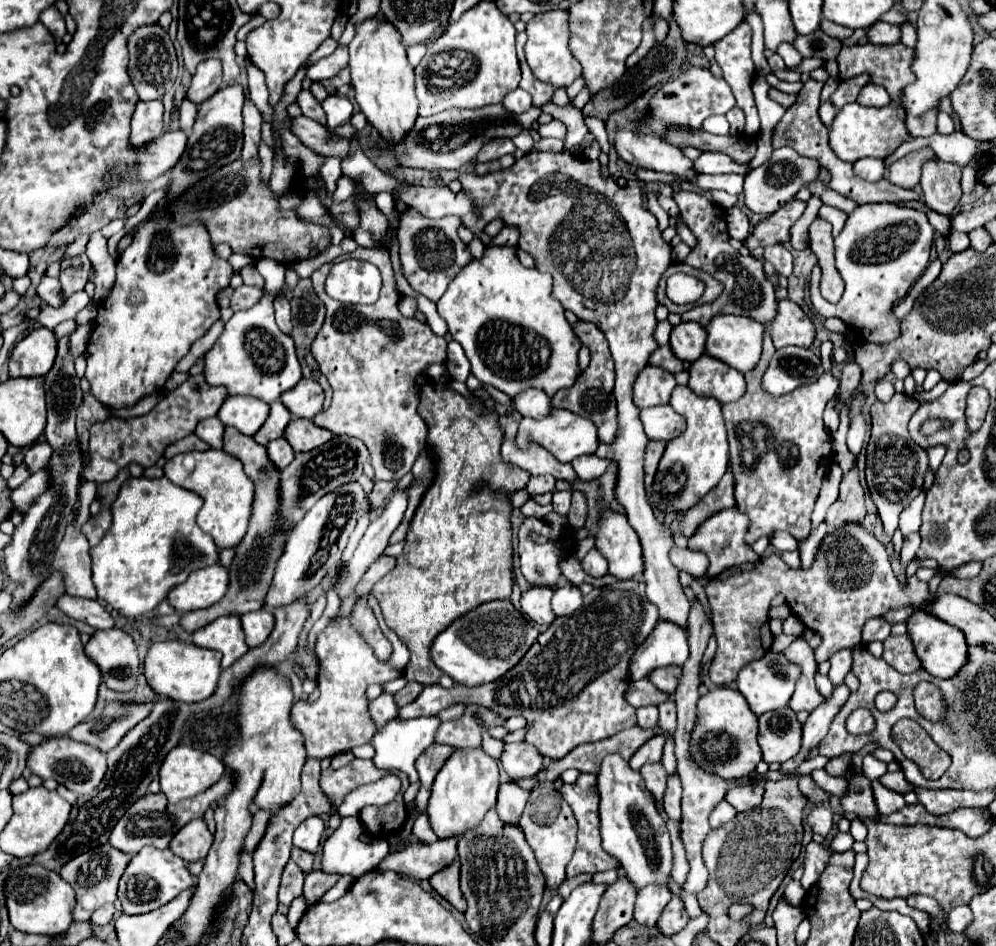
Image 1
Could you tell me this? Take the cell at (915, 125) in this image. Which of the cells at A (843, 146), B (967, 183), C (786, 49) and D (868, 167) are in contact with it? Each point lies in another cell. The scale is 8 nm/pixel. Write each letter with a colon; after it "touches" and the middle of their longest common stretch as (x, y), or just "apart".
A: touches (907, 127)
B: apart
C: apart
D: apart

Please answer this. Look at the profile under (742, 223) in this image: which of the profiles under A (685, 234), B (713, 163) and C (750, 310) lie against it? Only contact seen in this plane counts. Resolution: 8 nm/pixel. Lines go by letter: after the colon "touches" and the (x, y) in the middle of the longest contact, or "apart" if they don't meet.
A: apart
B: apart
C: touches (726, 225)

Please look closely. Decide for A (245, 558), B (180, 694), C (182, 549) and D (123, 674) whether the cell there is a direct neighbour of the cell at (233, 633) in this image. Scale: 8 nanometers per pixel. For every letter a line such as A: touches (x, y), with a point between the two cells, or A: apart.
A: touches (214, 620)
B: touches (209, 649)
C: apart
D: apart

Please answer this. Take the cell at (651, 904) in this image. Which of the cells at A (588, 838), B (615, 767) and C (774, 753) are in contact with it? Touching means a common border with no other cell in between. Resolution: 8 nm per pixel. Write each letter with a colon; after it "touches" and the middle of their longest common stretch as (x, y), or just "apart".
A: apart
B: touches (652, 884)
C: apart

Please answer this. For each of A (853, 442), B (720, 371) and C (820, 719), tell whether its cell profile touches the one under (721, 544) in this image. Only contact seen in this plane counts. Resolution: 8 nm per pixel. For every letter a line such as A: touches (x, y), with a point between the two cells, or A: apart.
A: apart
B: apart
C: apart

